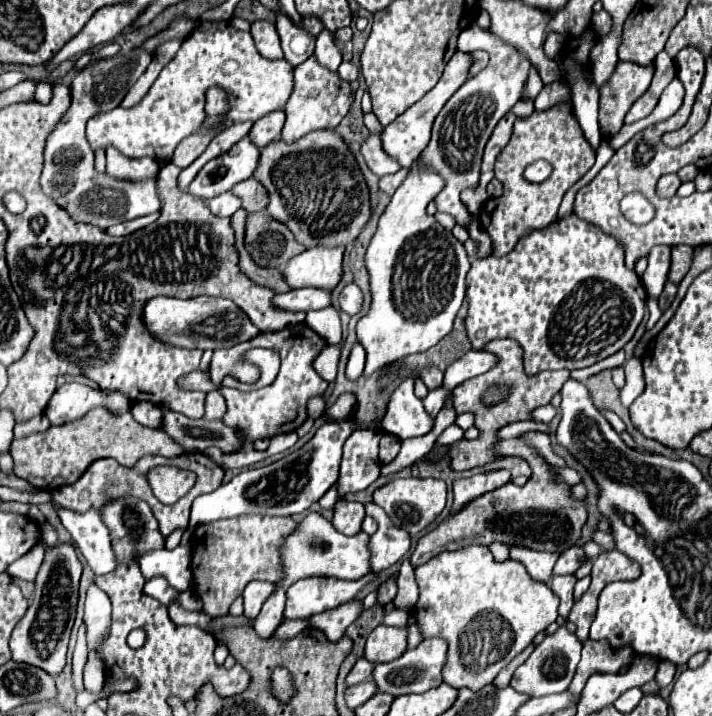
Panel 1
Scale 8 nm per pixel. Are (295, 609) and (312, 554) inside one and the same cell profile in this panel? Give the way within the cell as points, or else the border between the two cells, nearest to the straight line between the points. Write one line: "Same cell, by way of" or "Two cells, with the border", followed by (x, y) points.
Two cells, with the border (284, 618), (285, 594), (296, 581), (313, 576), (358, 580), (361, 576), (371, 572)

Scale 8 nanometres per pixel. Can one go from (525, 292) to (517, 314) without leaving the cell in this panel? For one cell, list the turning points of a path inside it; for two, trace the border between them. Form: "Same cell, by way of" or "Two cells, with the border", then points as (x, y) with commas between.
Same cell, by way of (518, 303)

